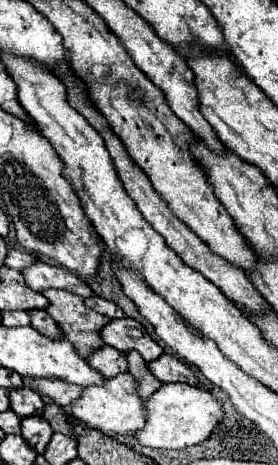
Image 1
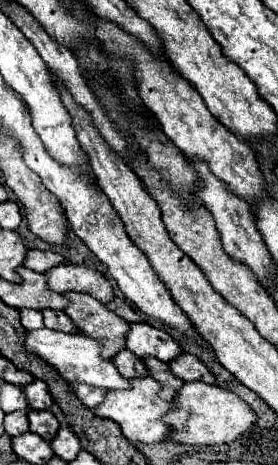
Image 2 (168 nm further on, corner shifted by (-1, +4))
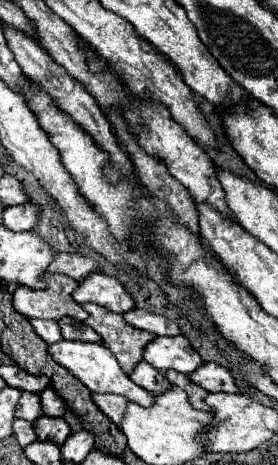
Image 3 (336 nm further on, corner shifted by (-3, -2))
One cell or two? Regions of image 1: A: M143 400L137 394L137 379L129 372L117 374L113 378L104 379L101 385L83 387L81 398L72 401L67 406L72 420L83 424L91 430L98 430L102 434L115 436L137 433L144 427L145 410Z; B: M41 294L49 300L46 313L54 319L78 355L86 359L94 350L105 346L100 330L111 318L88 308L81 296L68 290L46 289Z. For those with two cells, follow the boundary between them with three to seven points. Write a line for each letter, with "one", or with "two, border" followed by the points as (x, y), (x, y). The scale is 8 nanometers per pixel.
A: one
B: one

